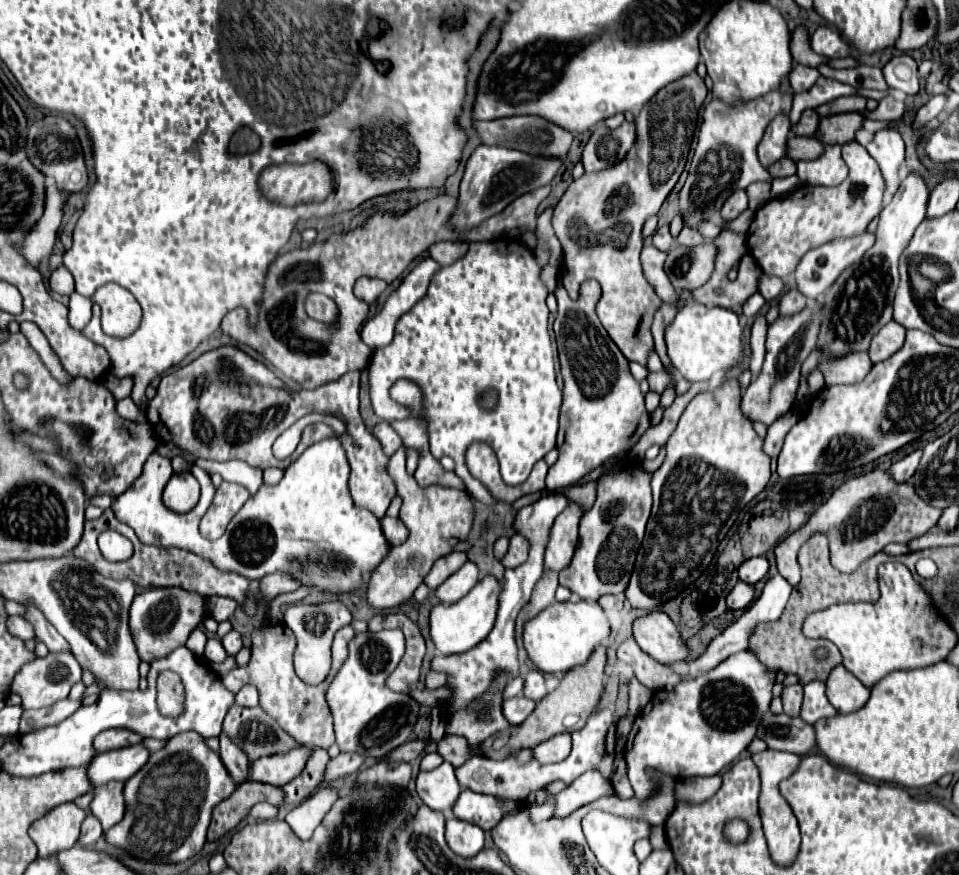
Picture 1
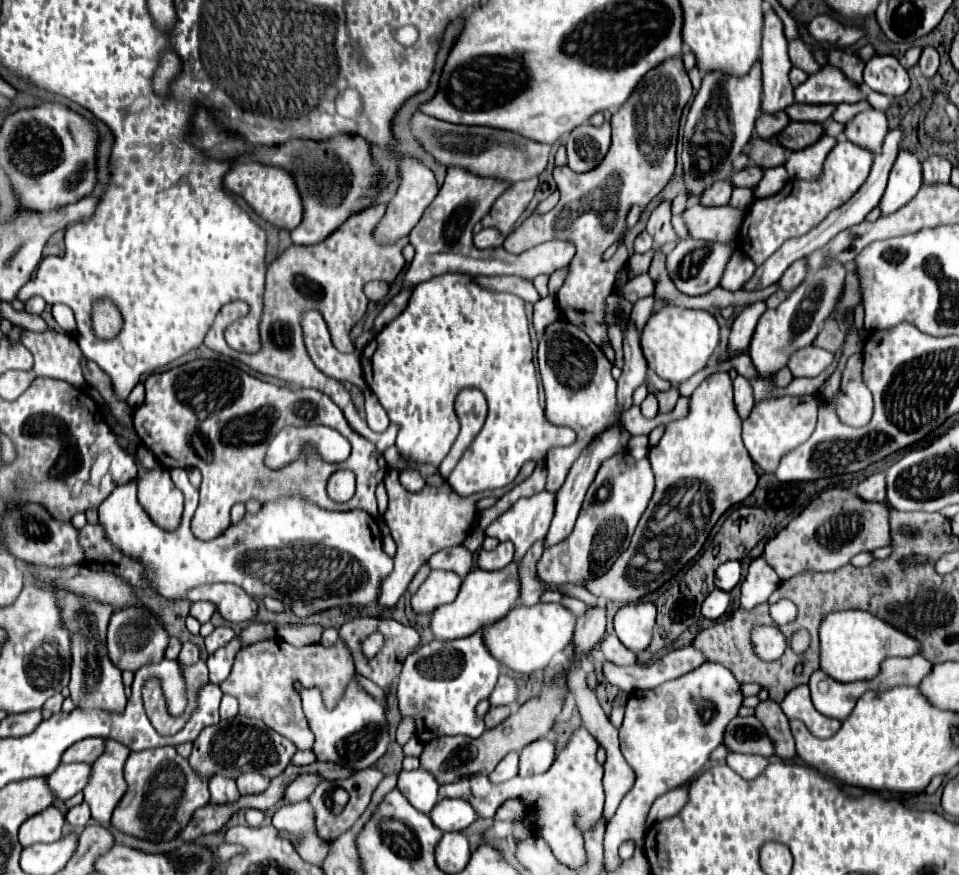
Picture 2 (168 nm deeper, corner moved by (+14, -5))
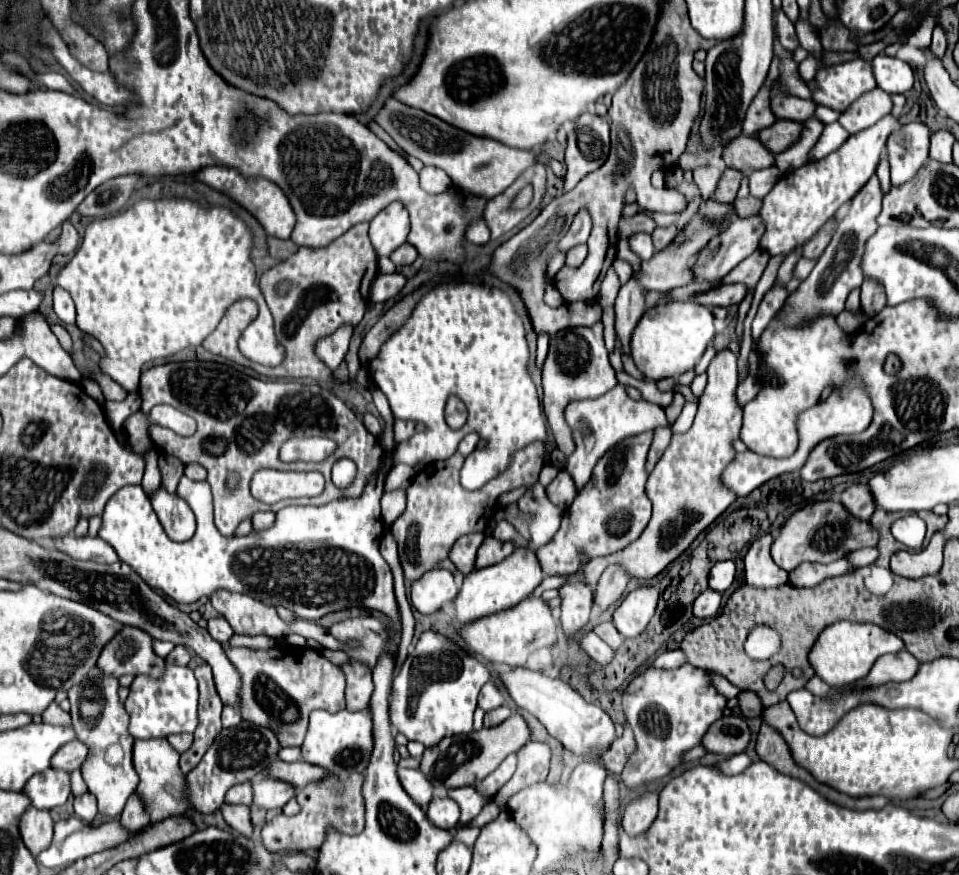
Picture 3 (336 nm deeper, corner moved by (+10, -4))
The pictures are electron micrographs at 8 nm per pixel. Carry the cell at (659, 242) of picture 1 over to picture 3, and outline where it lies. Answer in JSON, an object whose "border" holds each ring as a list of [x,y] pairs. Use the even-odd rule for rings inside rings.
{"border":[[[644,232],[634,234],[634,236],[628,238],[628,244],[630,244],[630,250],[634,254],[638,254],[642,260],[650,260],[652,254],[654,254],[654,246],[652,246],[650,234],[644,234]]]}

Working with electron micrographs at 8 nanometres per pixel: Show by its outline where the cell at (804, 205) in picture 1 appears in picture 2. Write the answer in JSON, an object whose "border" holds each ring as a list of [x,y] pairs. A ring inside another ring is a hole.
{"border":[[[840,139],[834,149],[828,153],[824,163],[824,177],[820,181],[800,181],[790,179],[782,187],[780,193],[756,199],[752,207],[748,209],[738,243],[740,249],[754,261],[754,265],[762,265],[780,245],[792,237],[802,237],[808,231],[812,231],[820,221],[826,219],[826,215],[838,207],[842,207],[850,197],[864,185],[864,181],[870,175],[872,167],[872,153],[864,151],[862,147],[850,143],[848,139]]]}

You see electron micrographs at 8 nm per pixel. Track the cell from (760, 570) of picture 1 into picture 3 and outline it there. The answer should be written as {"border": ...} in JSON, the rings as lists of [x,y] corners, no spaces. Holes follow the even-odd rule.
{"border":[[[724,560],[724,562],[716,562],[710,570],[708,576],[708,586],[716,592],[724,592],[730,588],[730,584],[734,582],[736,576],[736,566],[732,560]]]}

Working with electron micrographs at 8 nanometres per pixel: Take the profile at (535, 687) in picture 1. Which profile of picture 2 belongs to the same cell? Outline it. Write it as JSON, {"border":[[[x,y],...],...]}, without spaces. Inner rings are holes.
{"border":[[[500,675],[496,689],[492,691],[490,703],[492,705],[514,705],[518,699],[518,683],[510,675]]]}

